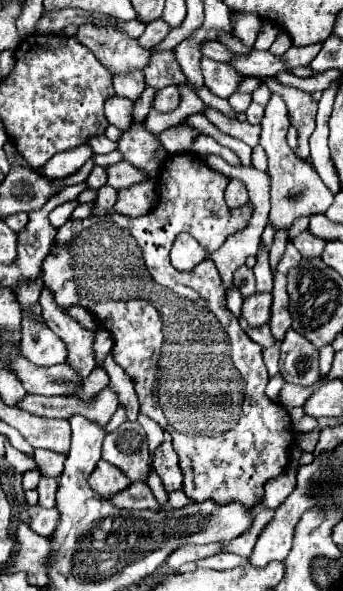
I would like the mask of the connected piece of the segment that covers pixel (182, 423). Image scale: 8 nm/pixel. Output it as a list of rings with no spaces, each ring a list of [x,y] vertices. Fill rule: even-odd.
[[[190,152],[168,156],[158,178],[158,206],[150,214],[140,218],[126,218],[120,214],[102,216],[92,222],[90,232],[78,232],[78,220],[70,220],[58,228],[50,254],[42,262],[40,280],[54,294],[60,308],[82,306],[112,334],[112,356],[132,378],[140,400],[140,412],[158,422],[162,430],[172,436],[184,476],[184,494],[194,502],[240,502],[244,508],[252,510],[264,498],[264,484],[288,468],[288,452],[294,444],[290,414],[282,404],[268,400],[264,390],[270,376],[262,360],[262,348],[248,338],[240,328],[238,318],[226,308],[226,288],[214,262],[204,260],[192,274],[192,270],[178,272],[168,258],[168,242],[174,242],[180,232],[192,234],[206,252],[214,252],[230,234],[248,224],[252,204],[236,210],[228,208],[224,202],[226,186],[228,178],[208,168],[202,158]],[[128,244],[136,244],[136,248],[144,252],[148,276],[152,276],[156,284],[168,288],[168,292],[156,292],[156,304],[152,304],[152,300],[136,300],[136,296],[132,296],[132,300],[96,300],[96,288],[100,288],[100,280],[104,280],[104,260],[112,260],[122,248],[128,248]]]

